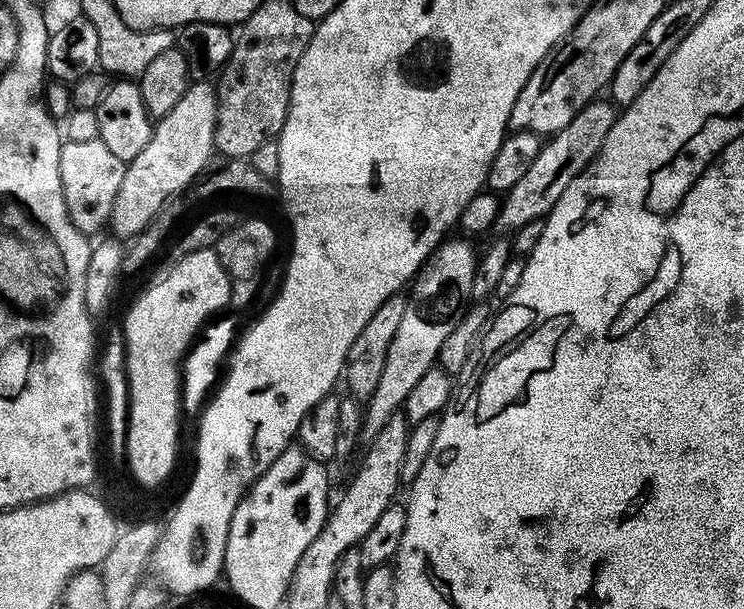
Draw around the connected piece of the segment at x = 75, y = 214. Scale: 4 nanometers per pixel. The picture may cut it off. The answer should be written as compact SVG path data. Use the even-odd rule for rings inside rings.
M100 139L90 142L68 140L61 143L62 194L70 218L78 231L93 234L92 232L98 231L103 224L105 227L111 221L114 198L118 194L118 186L122 186L125 167L125 161L119 160Z

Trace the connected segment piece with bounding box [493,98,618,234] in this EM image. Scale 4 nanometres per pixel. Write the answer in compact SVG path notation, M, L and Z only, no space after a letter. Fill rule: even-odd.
M598 98L592 100L562 130L553 133L551 138L541 145L540 152L534 158L534 163L529 167L528 173L525 173L516 187L512 187L503 197L493 225L495 231L500 231L497 233L515 232L528 222L547 217L557 204L558 198L565 193L570 182L595 159L605 142L606 134L613 128L618 115L617 109L611 101L602 101Z

